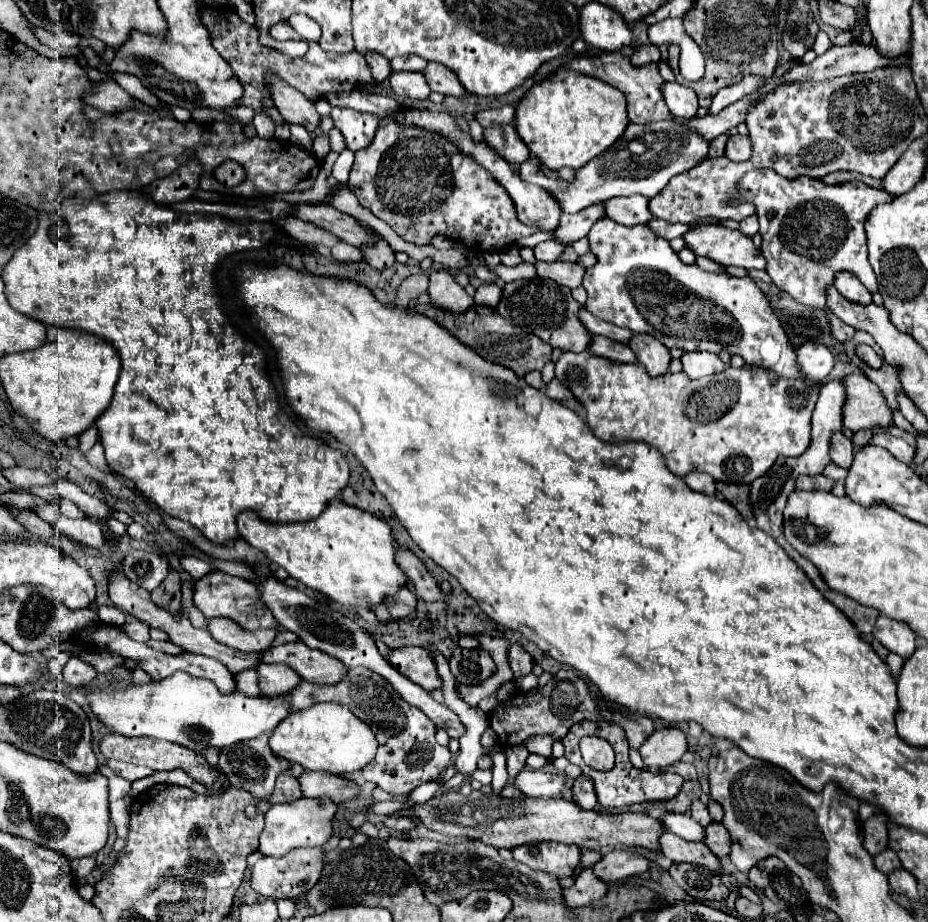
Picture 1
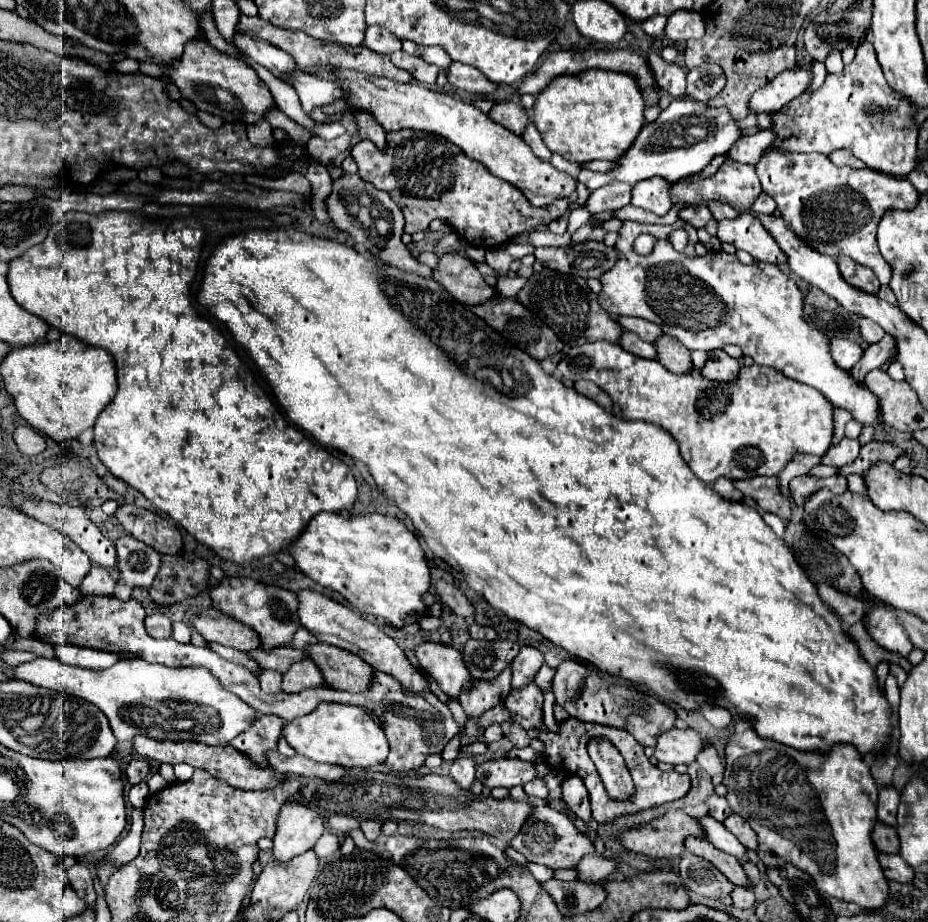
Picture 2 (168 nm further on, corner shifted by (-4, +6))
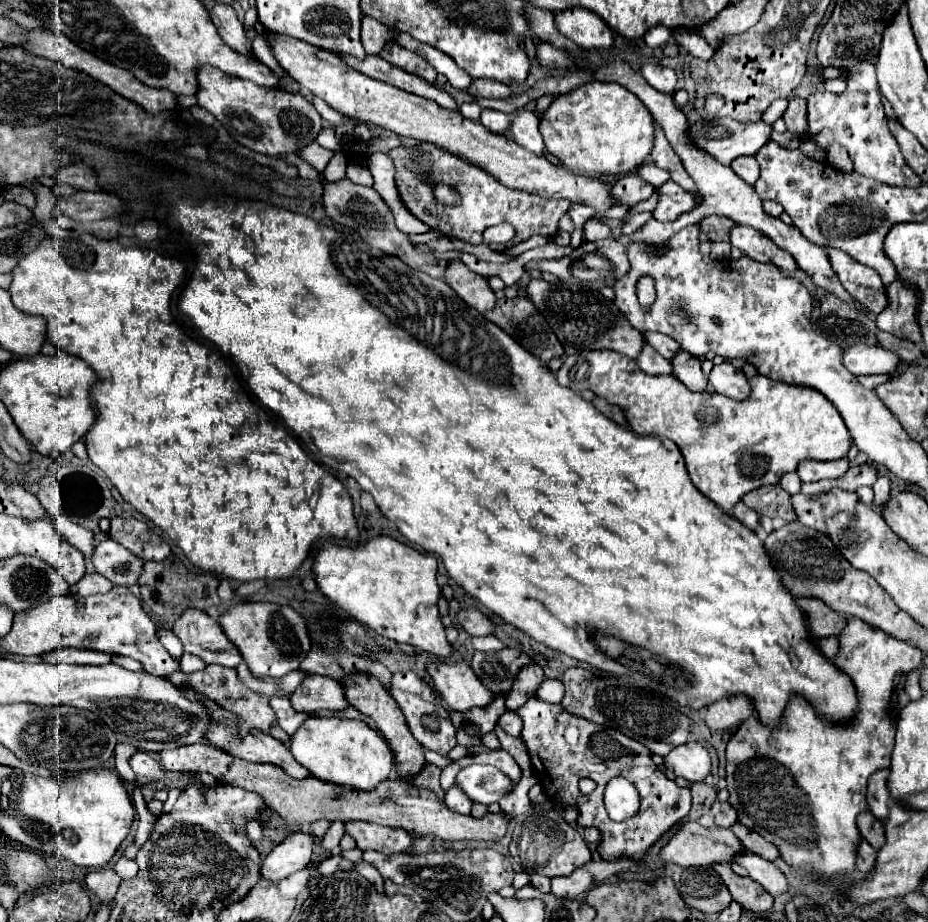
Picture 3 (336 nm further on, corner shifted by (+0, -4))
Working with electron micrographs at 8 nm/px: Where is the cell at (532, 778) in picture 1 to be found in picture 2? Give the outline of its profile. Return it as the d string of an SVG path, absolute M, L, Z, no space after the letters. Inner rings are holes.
M505 757L505 759L493 759L493 761L481 763L477 767L477 779L489 789L515 787L515 785L525 785L529 781L539 779L539 773L533 761Z

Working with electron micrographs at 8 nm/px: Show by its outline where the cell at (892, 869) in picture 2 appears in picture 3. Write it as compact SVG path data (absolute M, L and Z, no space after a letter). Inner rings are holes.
M861 839L859 845L857 845L857 861L855 861L857 871L869 873L875 865L875 855L877 855L877 851L865 839Z

